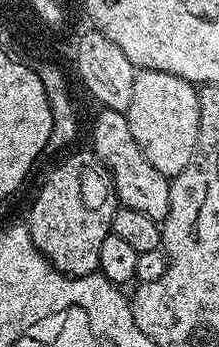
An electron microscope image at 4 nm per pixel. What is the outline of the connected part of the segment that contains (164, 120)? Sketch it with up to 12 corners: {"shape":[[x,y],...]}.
{"shape":[[139,70],[125,111],[137,148],[174,176],[197,144],[199,96]]}

